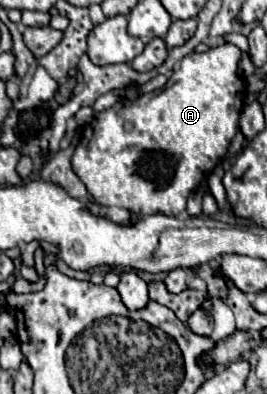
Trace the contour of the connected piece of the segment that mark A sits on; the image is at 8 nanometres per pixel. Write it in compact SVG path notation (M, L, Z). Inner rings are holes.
M226 42L208 48L202 54L188 54L170 78L170 88L140 94L136 100L118 100L112 108L94 112L90 124L80 128L80 144L72 156L72 168L86 190L102 206L120 206L140 214L180 216L186 210L188 196L208 180L216 164L226 156L230 140L238 130L238 116L244 108L246 80L238 72L240 48ZM122 122L134 122L132 132L122 130Z

